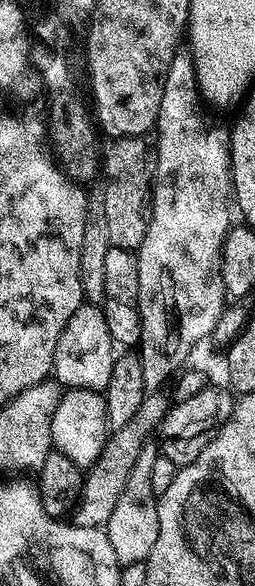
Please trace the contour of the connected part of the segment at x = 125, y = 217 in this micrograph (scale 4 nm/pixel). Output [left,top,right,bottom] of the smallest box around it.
[102,136,156,249]

